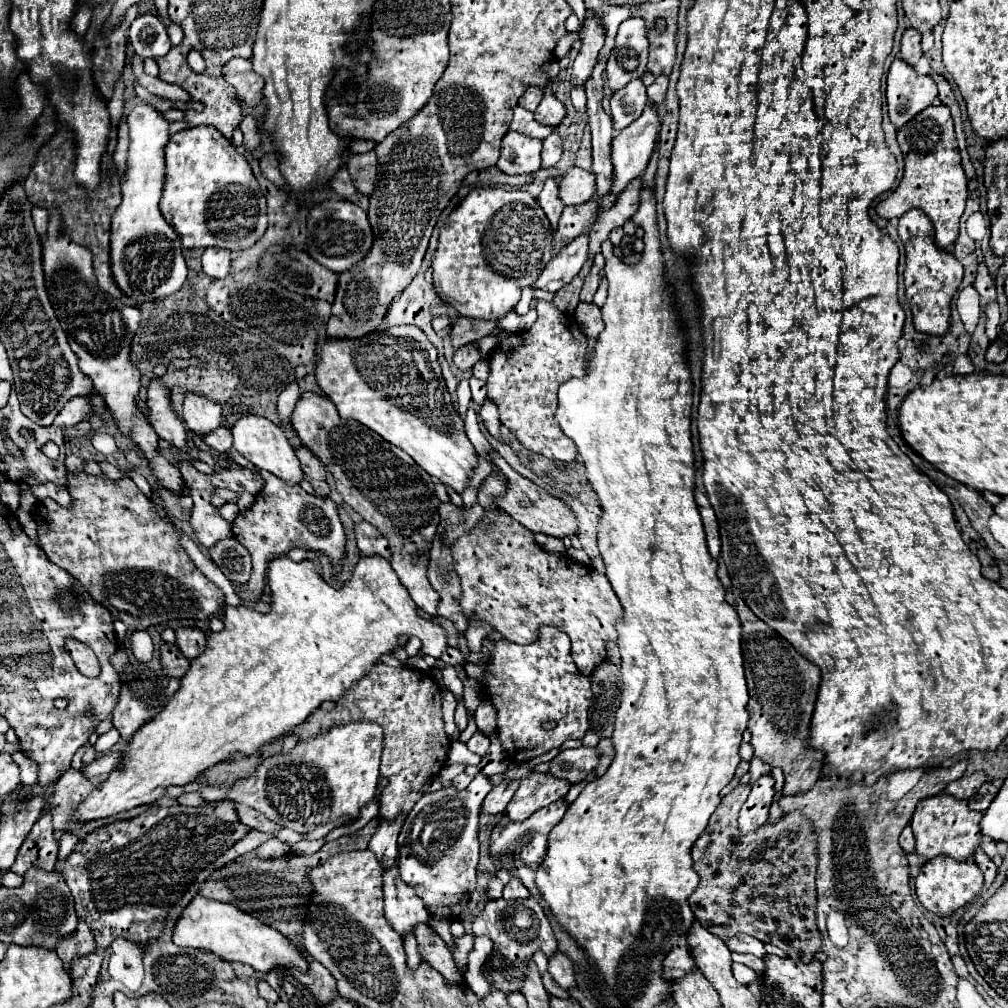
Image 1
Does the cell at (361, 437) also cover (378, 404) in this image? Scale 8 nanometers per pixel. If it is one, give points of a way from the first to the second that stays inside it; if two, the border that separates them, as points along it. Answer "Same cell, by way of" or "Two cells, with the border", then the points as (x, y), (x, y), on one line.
Two cells, with the border (323, 396), (329, 398), (335, 405), (342, 419), (357, 420), (363, 426), (370, 428), (388, 443), (401, 448), (403, 452), (411, 456), (431, 476)

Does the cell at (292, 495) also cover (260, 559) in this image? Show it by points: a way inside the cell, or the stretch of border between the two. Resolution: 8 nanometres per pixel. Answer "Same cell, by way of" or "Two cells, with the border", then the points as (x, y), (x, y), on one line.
Same cell, by way of (268, 547)

